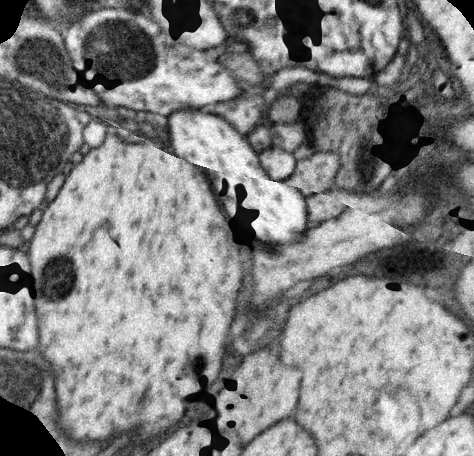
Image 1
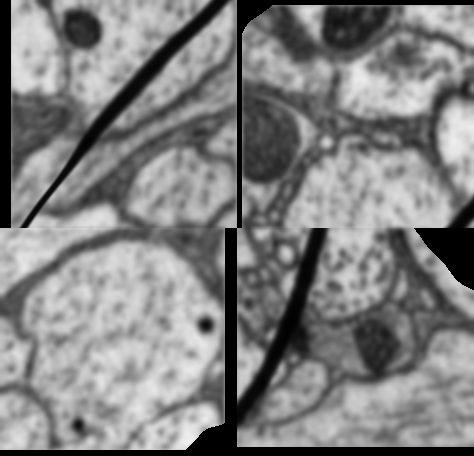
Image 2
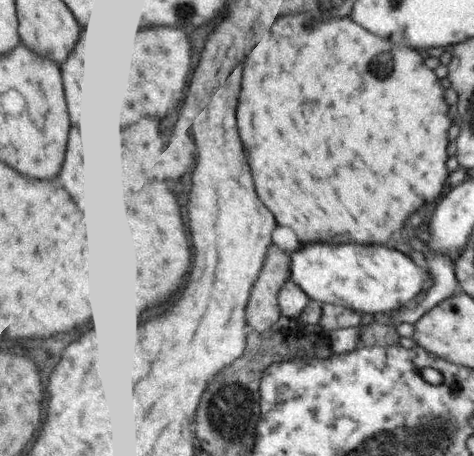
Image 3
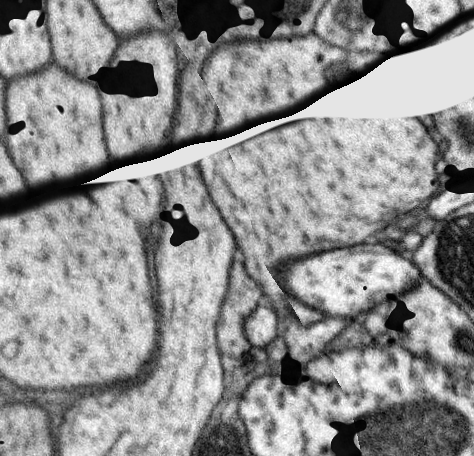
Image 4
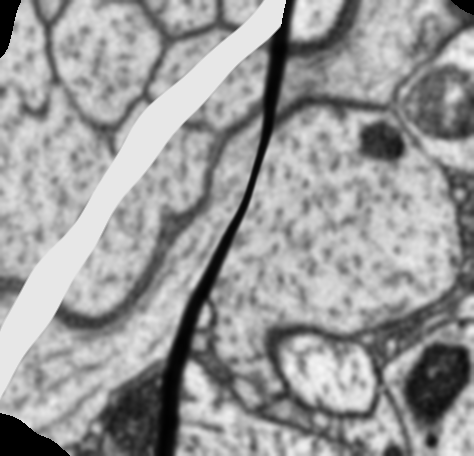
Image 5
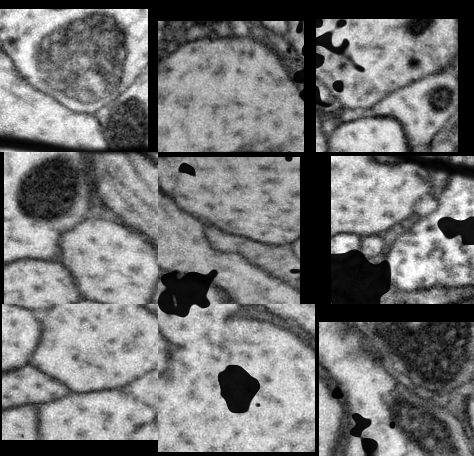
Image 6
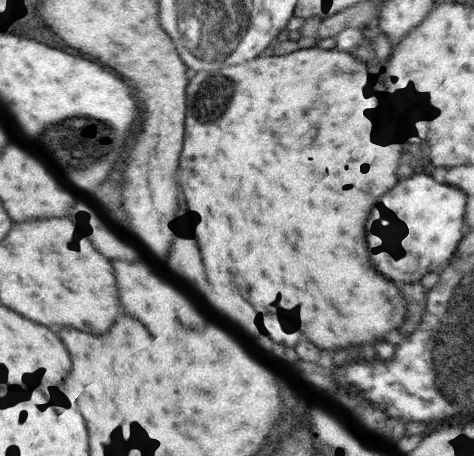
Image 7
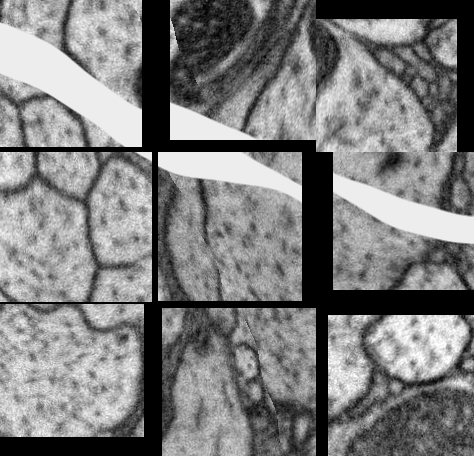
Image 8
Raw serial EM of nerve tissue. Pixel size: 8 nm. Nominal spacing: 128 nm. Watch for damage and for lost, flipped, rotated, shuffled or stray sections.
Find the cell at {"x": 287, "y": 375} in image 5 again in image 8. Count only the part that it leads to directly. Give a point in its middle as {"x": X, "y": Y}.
{"x": 420, "y": 336}

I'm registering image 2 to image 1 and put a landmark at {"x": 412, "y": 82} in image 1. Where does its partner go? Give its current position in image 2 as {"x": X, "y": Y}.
{"x": 409, "y": 308}

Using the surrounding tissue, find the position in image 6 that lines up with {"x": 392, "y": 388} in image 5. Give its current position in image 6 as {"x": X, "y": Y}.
{"x": 370, "y": 103}

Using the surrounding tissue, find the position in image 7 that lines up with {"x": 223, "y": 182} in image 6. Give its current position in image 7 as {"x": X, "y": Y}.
{"x": 225, "y": 216}

